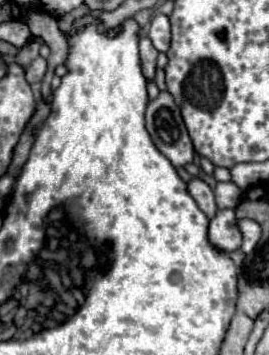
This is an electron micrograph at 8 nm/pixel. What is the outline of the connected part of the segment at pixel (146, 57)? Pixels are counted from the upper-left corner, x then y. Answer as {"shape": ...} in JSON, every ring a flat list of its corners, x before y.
{"shape":[[147,35,139,43,139,51,141,51,141,65,143,65,143,71,145,71,145,77,153,79,155,77,155,61,157,61,159,51,153,47,153,43]]}

